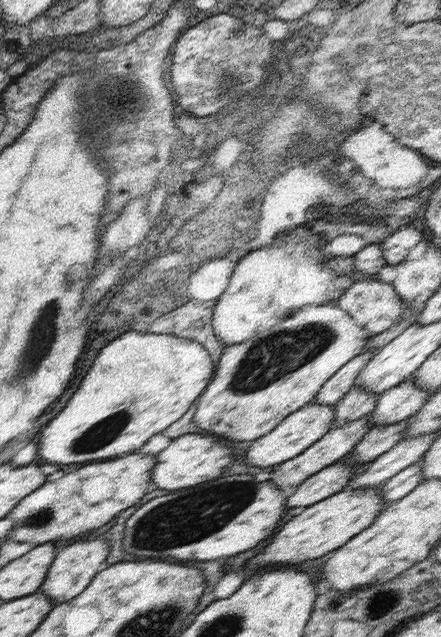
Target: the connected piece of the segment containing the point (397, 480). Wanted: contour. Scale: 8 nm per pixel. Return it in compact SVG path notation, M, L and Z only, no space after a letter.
M414 462L399 474L392 476L383 486L379 486L382 492L382 501L384 504L385 502L389 504L409 495L423 479L423 469L420 462Z

